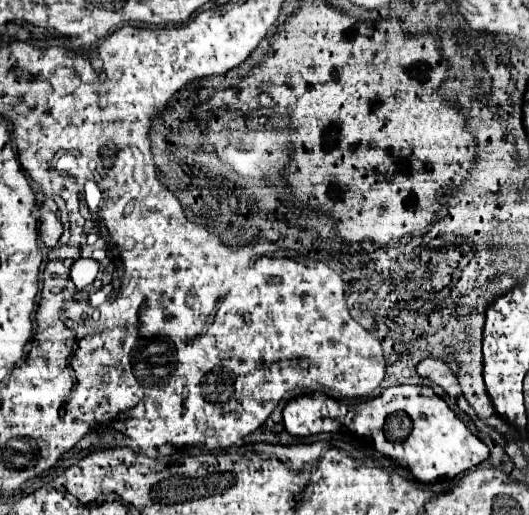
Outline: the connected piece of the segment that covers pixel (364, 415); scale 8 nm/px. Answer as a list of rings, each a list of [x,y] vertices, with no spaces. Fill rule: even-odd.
[[[393,386],[373,400],[351,406],[339,404],[325,394],[299,396],[285,406],[283,424],[295,438],[347,428],[353,434],[371,440],[377,452],[407,468],[413,478],[423,484],[433,484],[439,478],[455,478],[457,474],[485,462],[489,456],[489,448],[467,430],[467,426],[431,388],[425,386]]]

